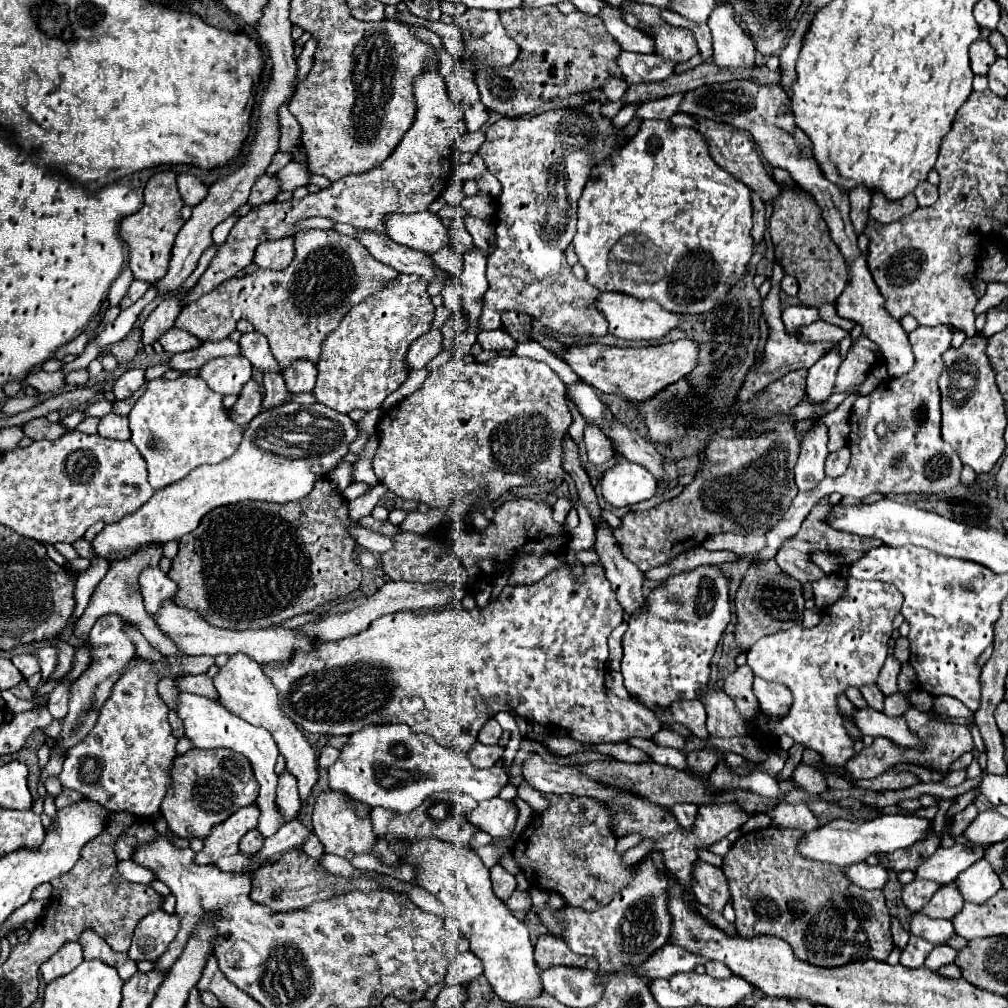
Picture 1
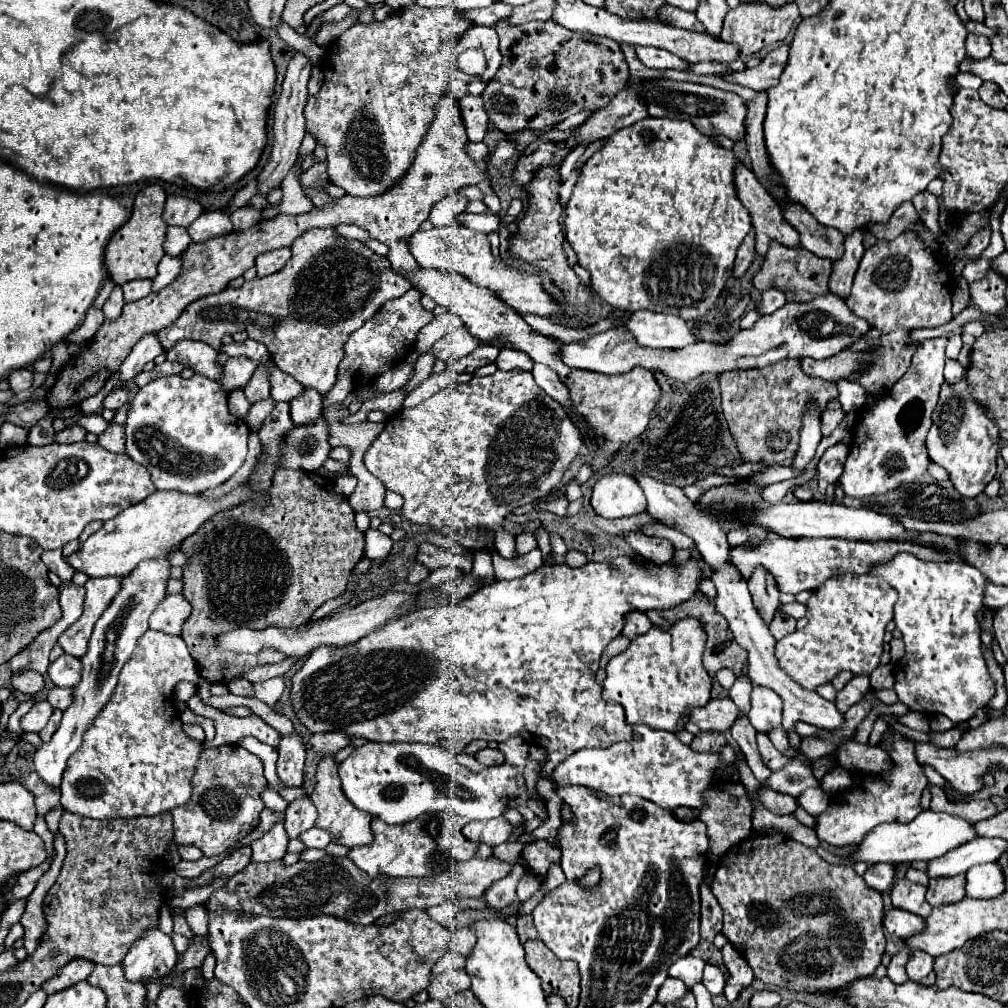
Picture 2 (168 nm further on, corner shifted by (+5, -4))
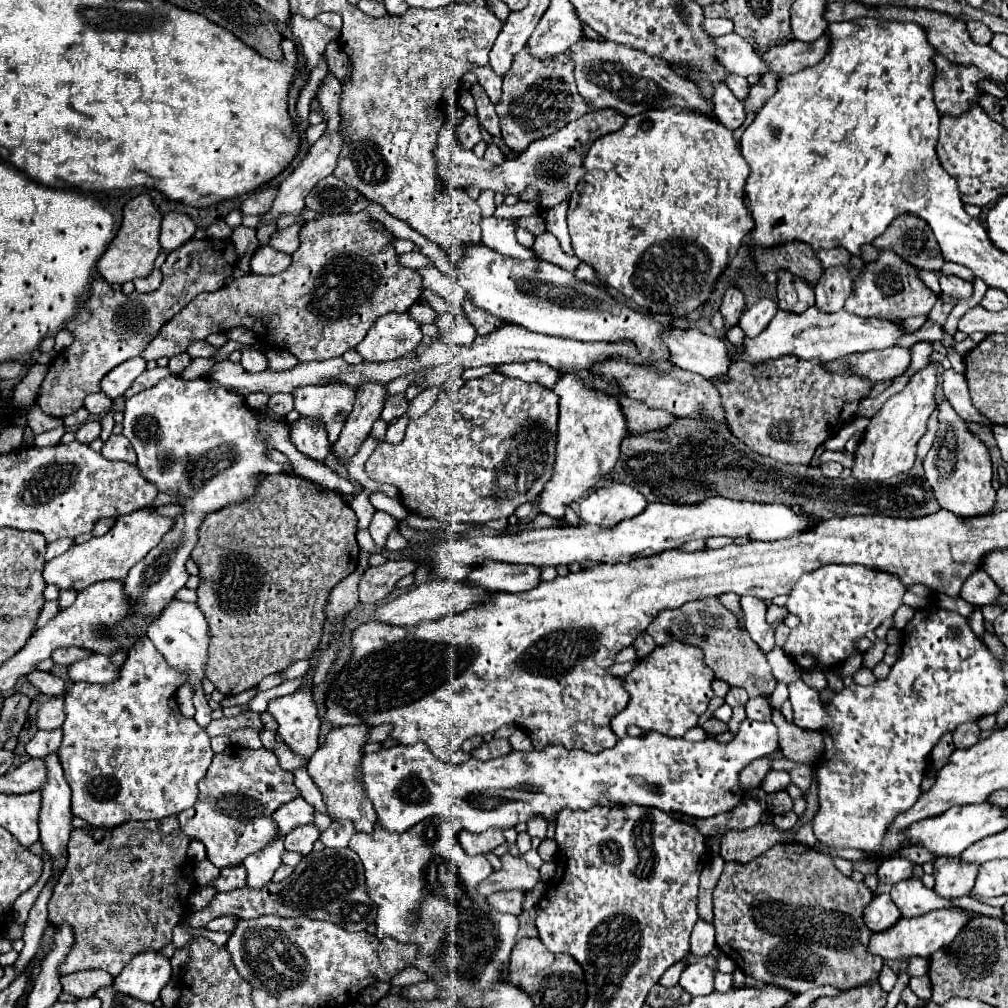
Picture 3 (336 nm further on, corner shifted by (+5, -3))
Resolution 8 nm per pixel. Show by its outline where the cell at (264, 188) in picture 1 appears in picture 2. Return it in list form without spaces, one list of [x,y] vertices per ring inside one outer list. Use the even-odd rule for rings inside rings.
[[[243,205],[243,207],[239,207],[237,211],[231,213],[231,221],[233,221],[235,231],[247,229],[247,227],[251,227],[251,225],[261,221],[261,209],[255,209],[251,205]]]

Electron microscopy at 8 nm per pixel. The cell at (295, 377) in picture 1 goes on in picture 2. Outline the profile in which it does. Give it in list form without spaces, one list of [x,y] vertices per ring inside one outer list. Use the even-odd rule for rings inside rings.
[[[305,387],[303,395],[299,395],[299,399],[291,399],[291,419],[295,425],[305,425],[311,423],[313,419],[319,417],[321,413],[321,395],[319,391]]]

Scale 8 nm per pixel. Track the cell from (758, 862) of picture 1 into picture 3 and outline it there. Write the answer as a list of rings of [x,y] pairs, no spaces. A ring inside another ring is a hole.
[[[799,842],[775,844],[747,864],[725,864],[713,892],[715,944],[741,972],[745,970],[747,976],[759,982],[775,982],[797,994],[825,984],[851,990],[875,982],[885,964],[883,958],[867,952],[871,930],[863,922],[863,910],[871,898],[871,890],[863,882],[859,884],[843,876],[829,856],[809,850]]]

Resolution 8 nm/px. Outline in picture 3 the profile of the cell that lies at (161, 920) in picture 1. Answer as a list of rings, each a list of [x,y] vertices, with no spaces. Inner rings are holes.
[[[143,952],[133,956],[133,960],[115,978],[113,988],[141,1002],[155,1002],[159,998],[161,988],[169,982],[169,978],[169,960],[159,952]]]

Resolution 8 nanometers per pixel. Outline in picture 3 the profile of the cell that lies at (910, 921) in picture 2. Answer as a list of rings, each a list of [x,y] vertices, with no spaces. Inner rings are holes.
[[[889,894],[873,896],[873,900],[867,904],[863,912],[863,920],[867,922],[867,928],[871,928],[871,932],[881,932],[881,930],[891,928],[899,916],[901,914],[895,908]]]

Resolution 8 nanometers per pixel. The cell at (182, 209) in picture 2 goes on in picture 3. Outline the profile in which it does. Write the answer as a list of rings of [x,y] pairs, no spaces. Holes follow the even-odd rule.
[[[167,214],[161,222],[161,252],[171,252],[191,240],[195,234],[195,222],[185,214]]]

